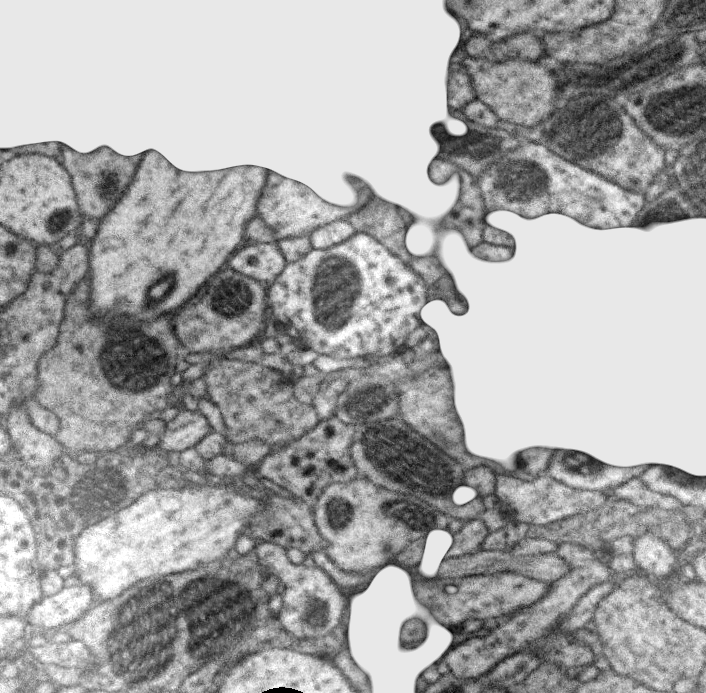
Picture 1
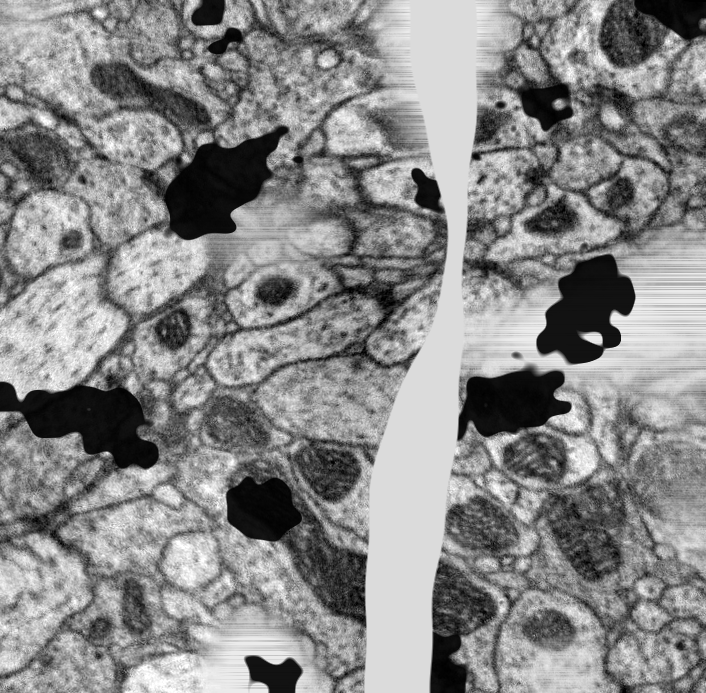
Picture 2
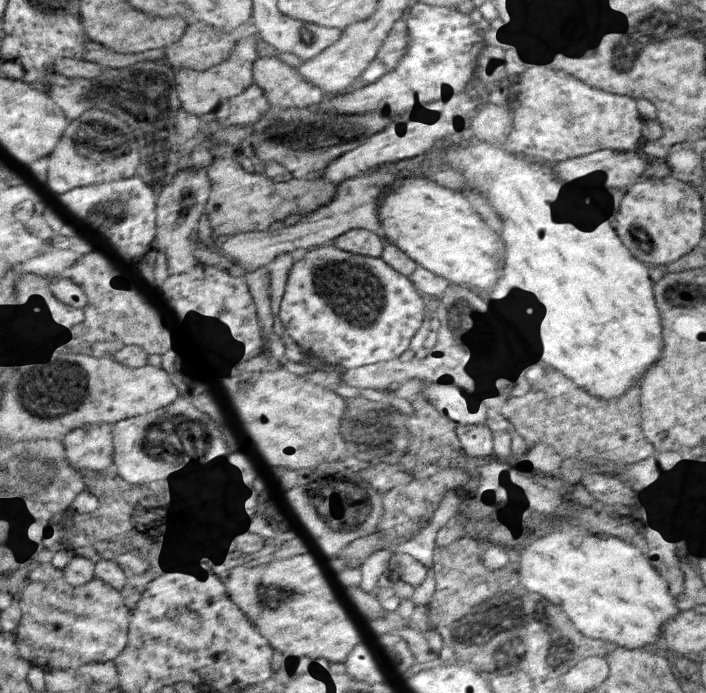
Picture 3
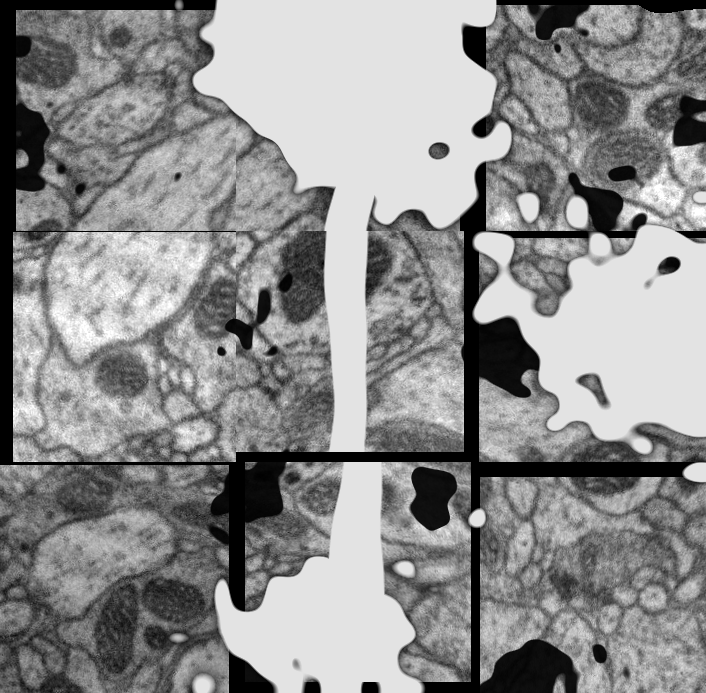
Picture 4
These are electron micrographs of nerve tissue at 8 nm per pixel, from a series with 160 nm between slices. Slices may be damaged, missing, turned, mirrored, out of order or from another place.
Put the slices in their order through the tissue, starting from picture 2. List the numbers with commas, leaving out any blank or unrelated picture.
2, 3, 4, 1

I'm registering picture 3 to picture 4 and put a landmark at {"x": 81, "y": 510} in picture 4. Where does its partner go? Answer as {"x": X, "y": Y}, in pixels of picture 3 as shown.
{"x": 585, "y": 517}

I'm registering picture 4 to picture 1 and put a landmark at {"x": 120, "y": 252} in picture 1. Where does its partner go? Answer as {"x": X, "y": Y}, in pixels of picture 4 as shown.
{"x": 103, "y": 248}

